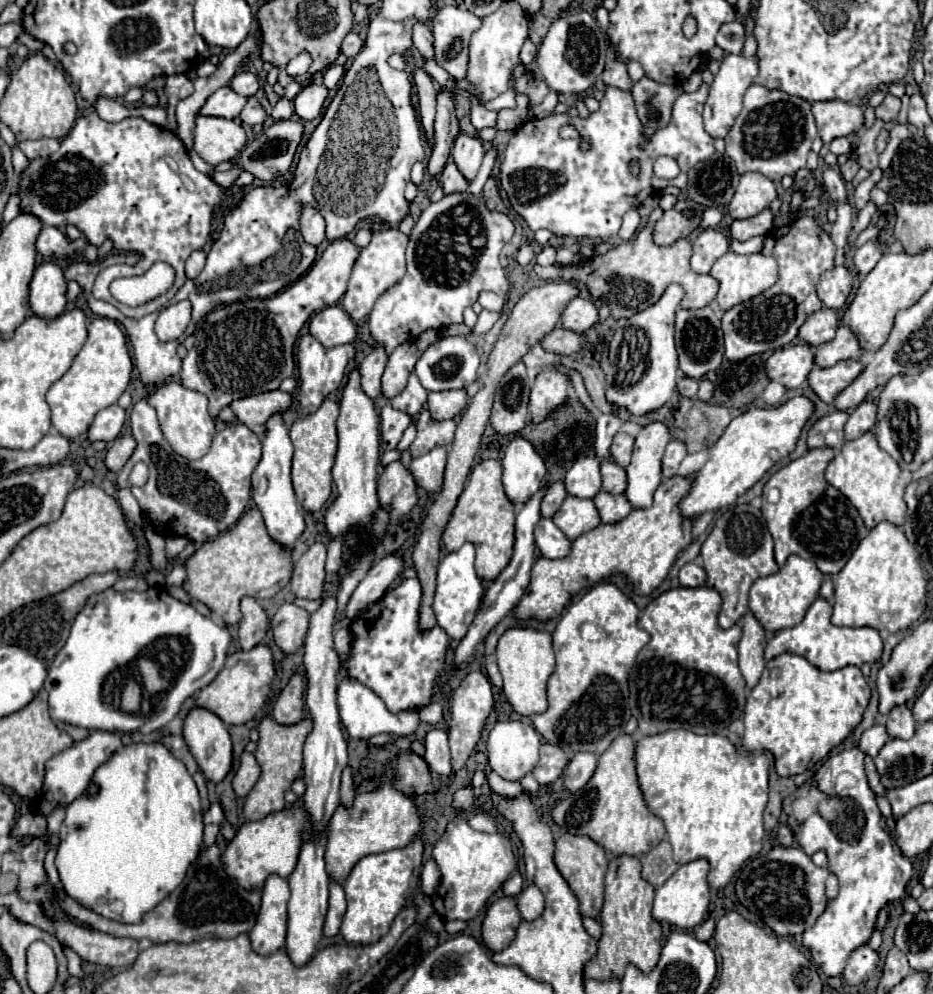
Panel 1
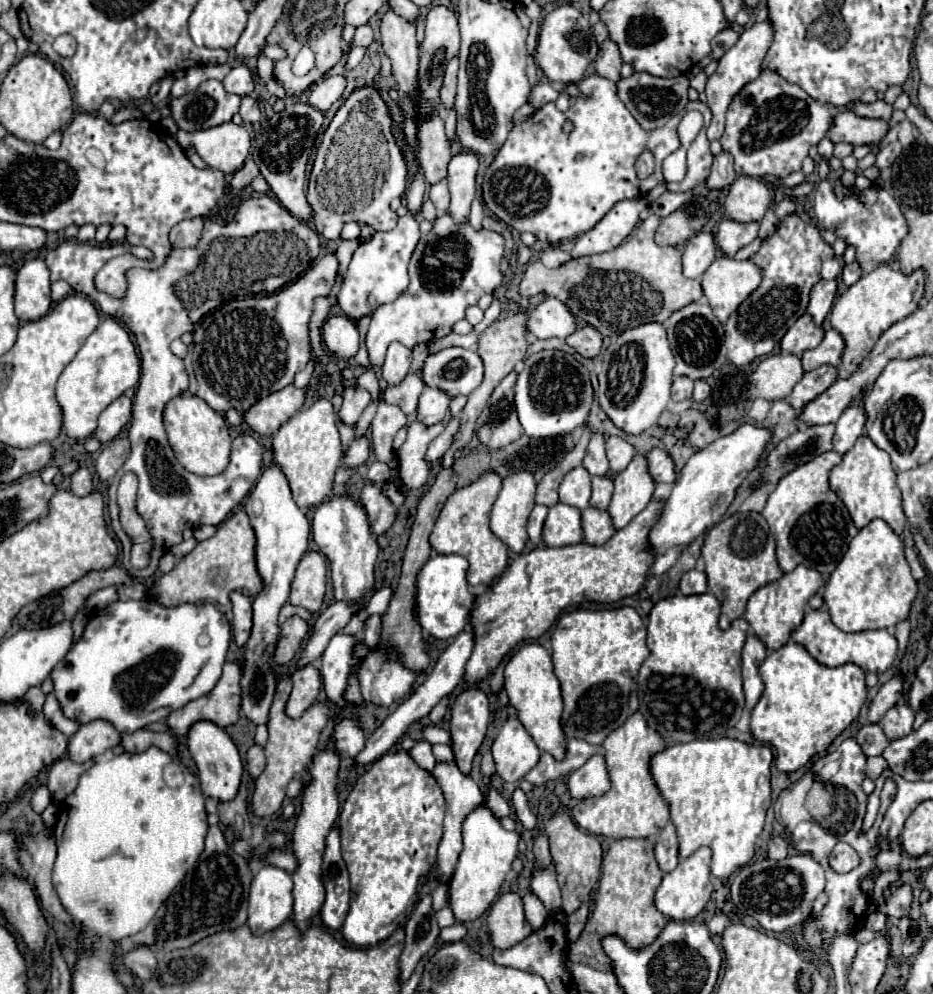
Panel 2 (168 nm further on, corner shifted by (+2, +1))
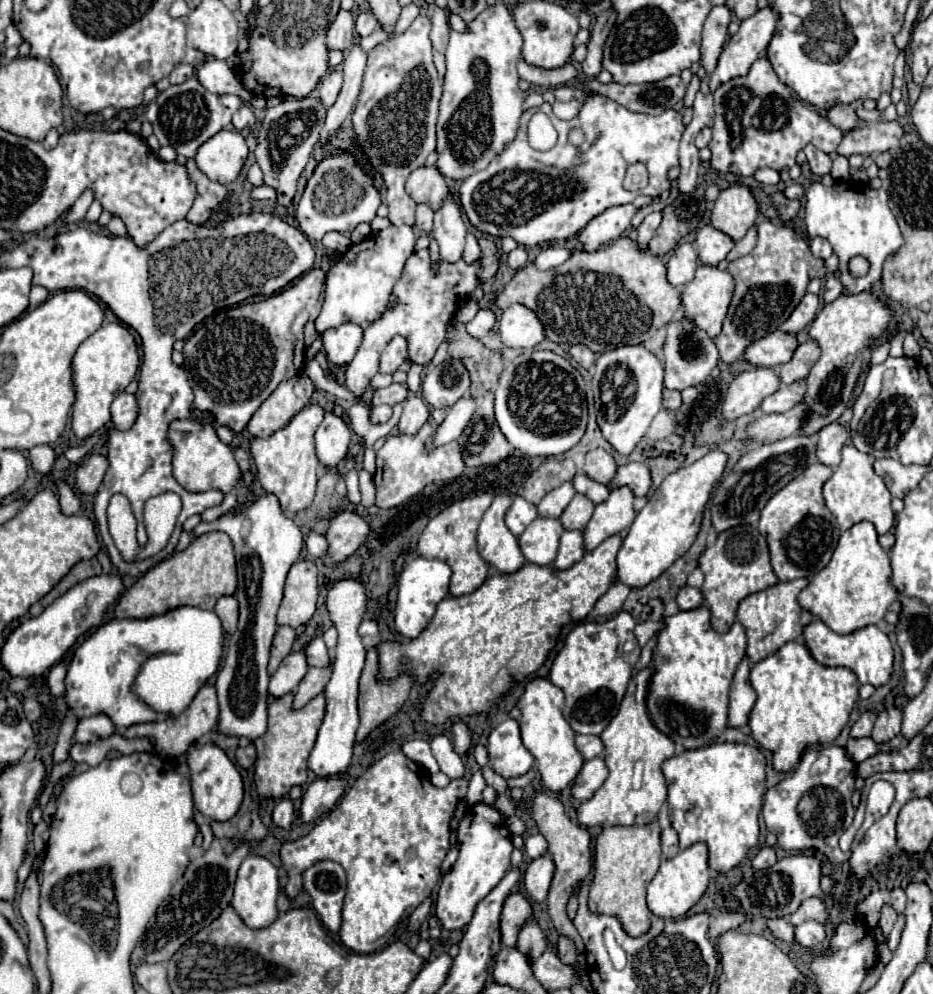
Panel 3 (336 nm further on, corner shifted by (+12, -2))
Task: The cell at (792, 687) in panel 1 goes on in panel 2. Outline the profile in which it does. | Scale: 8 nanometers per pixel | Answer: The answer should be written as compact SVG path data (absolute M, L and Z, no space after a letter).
M786 643L784 647L772 651L768 659L760 665L760 677L764 681L764 693L752 711L752 735L758 741L776 747L776 769L782 773L790 773L804 767L816 753L826 753L828 745L858 717L860 707L866 701L864 671L858 665L846 663L844 667L830 669L818 663L798 643Z

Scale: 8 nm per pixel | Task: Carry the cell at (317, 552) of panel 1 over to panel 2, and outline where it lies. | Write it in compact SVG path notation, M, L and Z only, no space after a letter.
M310 551L302 557L296 577L292 581L290 603L318 613L326 593L326 557L318 551Z

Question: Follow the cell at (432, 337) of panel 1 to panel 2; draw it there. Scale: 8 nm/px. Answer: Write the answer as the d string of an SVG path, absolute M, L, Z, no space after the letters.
M416 345L416 349L412 349L412 369L420 371L424 365L424 359L428 357L428 345Z

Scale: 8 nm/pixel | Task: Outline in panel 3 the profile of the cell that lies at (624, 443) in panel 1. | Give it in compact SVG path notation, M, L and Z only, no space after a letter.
M596 448L586 454L586 462L582 466L582 472L586 472L590 478L608 486L614 478L616 468L618 466L616 466L616 460L612 458L612 454L608 454L604 448Z

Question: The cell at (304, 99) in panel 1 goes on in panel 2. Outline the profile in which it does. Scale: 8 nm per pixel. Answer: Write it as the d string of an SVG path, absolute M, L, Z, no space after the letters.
M332 75L322 81L318 81L312 87L308 103L320 111L326 111L332 103L336 103L346 89L346 77L344 75Z

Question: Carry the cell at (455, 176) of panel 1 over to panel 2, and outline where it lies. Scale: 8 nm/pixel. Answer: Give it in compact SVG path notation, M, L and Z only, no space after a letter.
M446 179L444 181L438 181L436 185L432 185L430 191L428 191L428 197L434 203L434 207L438 209L438 213L446 213L448 211L448 201L450 201Z

